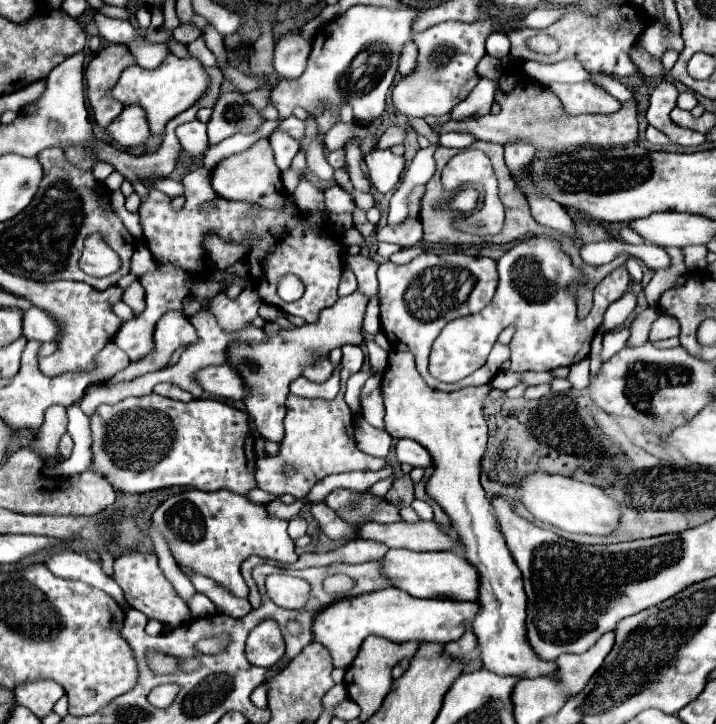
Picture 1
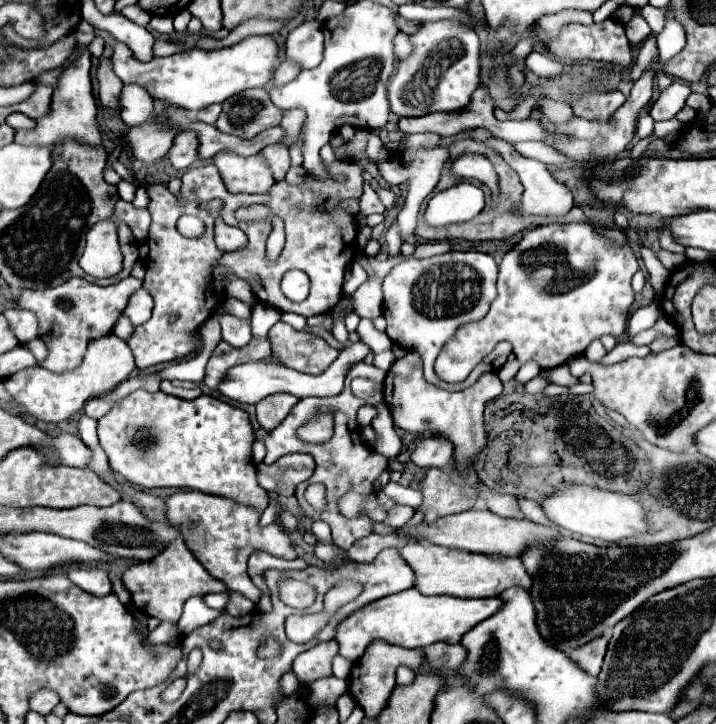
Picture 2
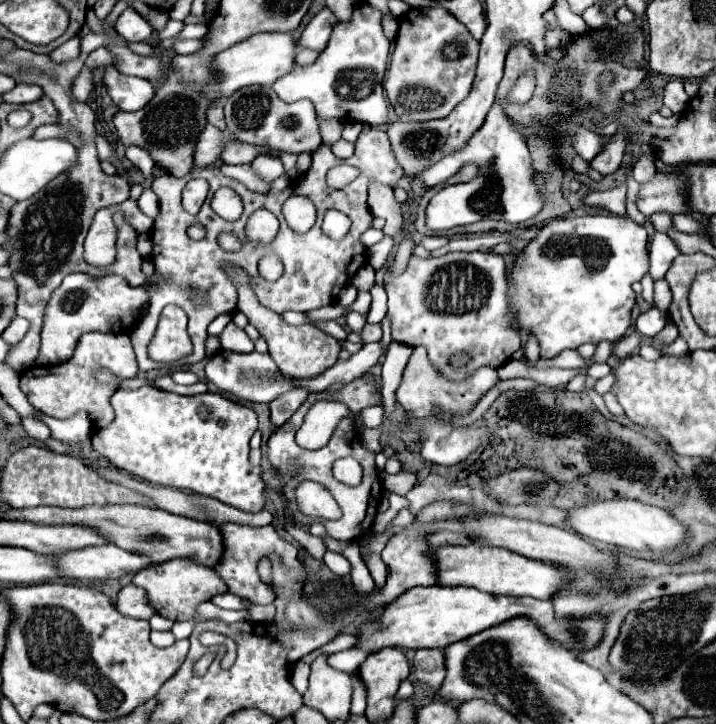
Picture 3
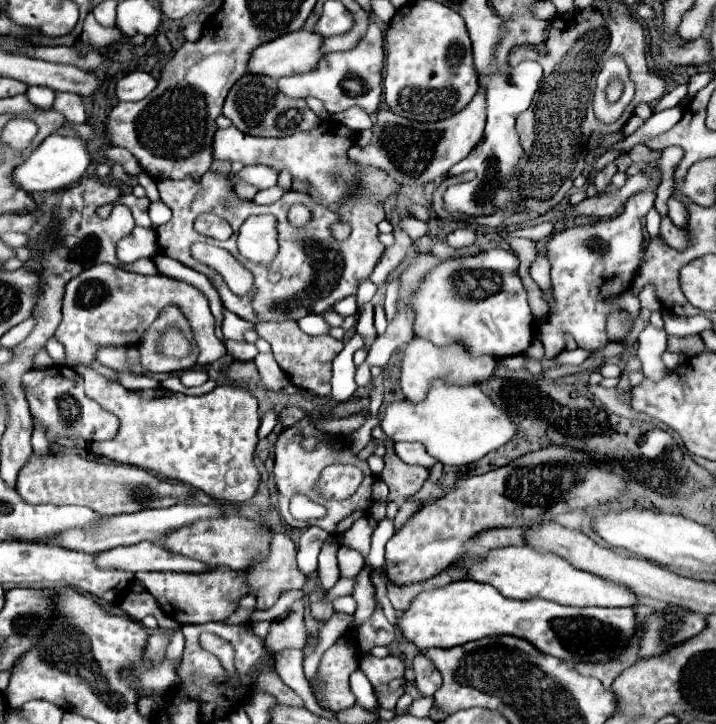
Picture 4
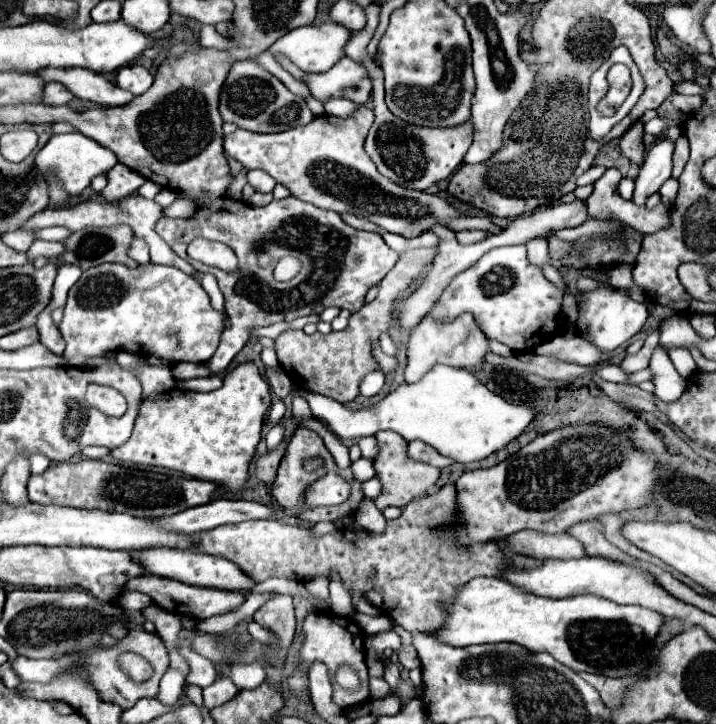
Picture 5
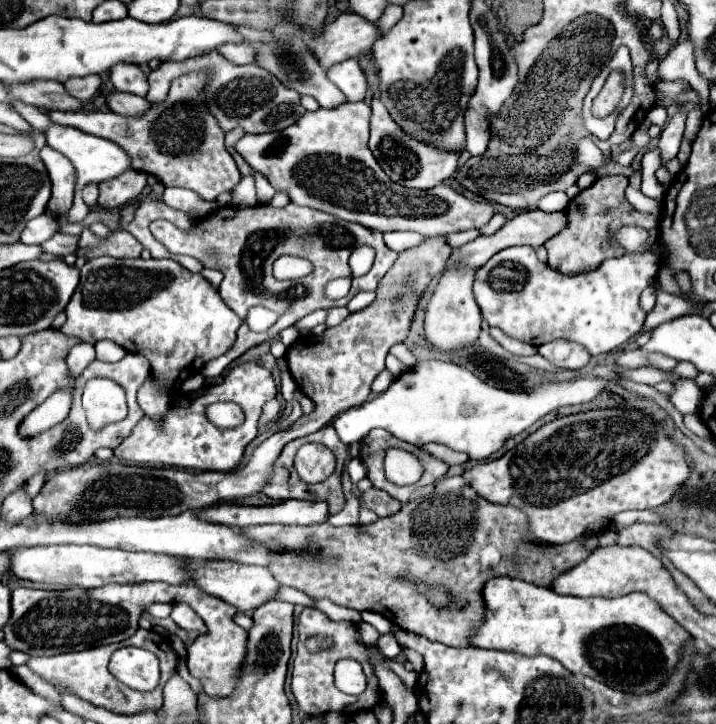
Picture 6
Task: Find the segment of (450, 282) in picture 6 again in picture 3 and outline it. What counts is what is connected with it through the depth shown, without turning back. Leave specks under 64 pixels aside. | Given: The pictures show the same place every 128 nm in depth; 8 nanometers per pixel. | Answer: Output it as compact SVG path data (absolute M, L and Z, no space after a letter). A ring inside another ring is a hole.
M416 346L412 350L412 356L408 360L408 366L404 370L404 376L402 376L402 384L400 388L396 390L396 400L404 406L406 412L410 412L412 416L416 418L424 418L428 414L432 414L438 406L442 408L444 414L450 414L450 416L456 416L456 414L468 414L476 402L496 384L498 380L498 374L494 368L490 366L482 366L478 368L470 378L462 380L462 382L452 382L448 378L444 378L434 366L432 362L428 360L428 354L426 354L426 348L424 346Z

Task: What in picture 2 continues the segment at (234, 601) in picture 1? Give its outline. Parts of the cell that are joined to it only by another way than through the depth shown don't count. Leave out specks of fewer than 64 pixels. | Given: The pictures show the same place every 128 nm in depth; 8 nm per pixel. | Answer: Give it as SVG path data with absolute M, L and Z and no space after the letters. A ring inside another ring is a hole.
M180 538L176 544L168 544L156 560L148 562L134 562L122 576L126 590L132 596L132 604L144 612L146 616L154 616L158 620L168 620L168 622L178 622L182 616L184 602L190 596L204 596L208 592L224 592L226 586L222 580L216 580L206 572L204 566L196 560L196 556L190 552L186 542Z

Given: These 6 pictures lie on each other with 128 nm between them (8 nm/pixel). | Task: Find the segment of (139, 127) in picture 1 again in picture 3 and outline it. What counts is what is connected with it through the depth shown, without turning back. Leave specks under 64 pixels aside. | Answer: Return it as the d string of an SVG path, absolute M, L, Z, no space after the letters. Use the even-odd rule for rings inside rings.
M112 66L106 68L103 82L114 104L124 112L144 108L144 104L148 104L148 100L152 100L154 96L154 86L148 80L138 76L126 76Z

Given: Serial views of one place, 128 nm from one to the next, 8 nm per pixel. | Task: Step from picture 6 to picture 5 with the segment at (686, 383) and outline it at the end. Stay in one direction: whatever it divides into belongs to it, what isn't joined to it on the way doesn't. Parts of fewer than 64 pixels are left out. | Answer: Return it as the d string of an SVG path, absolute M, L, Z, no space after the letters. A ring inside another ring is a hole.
M660 346L652 354L650 370L654 372L652 382L656 386L654 394L658 396L658 400L664 400L664 402L680 400L680 396L686 392L686 380L676 372L672 360Z

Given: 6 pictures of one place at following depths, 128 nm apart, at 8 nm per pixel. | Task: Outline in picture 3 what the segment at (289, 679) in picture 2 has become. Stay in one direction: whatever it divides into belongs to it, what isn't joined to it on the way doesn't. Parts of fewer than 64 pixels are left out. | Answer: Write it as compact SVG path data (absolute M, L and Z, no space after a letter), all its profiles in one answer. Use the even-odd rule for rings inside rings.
M301 660L293 664L290 669L290 681L300 694L304 694L308 689L310 673L310 665Z

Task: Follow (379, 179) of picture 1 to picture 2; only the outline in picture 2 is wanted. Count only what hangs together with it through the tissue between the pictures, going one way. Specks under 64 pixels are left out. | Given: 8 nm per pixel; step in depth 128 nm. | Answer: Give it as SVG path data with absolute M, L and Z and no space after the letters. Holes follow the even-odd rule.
M369 132L366 153L368 157L376 163L383 179L390 185L400 185L402 182L408 181L408 196L406 196L406 200L404 200L404 208L402 208L400 214L398 214L398 228L400 228L402 240L406 240L408 236L414 234L416 216L418 216L418 210L420 210L420 202L436 188L436 184L438 184L438 180L440 180L440 172L442 172L444 164L450 160L448 148L444 148L444 152L436 152L436 150L438 150L438 148L434 148L434 150L430 150L430 152L426 149L418 151L405 150L401 153L401 156L393 156L392 160L386 157L385 145L380 137ZM424 162L426 162L426 164L424 164Z

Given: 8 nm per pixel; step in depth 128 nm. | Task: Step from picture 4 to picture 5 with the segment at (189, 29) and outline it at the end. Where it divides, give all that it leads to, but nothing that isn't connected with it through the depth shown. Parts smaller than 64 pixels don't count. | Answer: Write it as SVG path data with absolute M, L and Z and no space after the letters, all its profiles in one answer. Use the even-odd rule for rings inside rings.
M203 25L197 33L199 36L200 45L203 47L211 47L220 50L220 44L224 42L224 38L220 35L214 26Z

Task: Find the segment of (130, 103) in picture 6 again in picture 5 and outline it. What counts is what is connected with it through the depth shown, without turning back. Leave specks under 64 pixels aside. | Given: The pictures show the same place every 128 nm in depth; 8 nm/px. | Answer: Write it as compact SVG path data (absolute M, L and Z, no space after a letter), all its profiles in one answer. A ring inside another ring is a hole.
M44 68L40 76L44 78L44 82L54 80L54 82L64 84L78 98L96 102L100 106L124 106L134 100L132 92L126 92L118 88L116 84L108 82L102 74L96 74L84 68L78 68L78 70L76 68L68 68L68 70Z

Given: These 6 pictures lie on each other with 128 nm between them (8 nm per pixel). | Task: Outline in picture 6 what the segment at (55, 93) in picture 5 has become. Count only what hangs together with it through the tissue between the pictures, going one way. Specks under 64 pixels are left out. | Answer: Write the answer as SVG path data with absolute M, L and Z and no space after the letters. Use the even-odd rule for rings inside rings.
M90 74L84 78L72 78L72 80L64 82L64 86L72 96L76 96L80 100L90 100L92 96L96 96L100 92L102 78L100 78L100 74Z

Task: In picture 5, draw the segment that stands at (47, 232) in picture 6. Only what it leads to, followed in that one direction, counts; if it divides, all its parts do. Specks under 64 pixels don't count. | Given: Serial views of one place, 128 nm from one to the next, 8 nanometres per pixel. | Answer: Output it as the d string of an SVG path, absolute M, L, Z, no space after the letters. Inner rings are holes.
M16 230L16 232L10 232L8 236L2 236L2 240L20 252L26 252L36 240L36 230Z

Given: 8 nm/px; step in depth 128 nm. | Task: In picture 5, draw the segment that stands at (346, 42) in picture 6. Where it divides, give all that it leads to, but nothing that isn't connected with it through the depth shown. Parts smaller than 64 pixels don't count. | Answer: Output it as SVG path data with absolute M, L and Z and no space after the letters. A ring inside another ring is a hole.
M328 20L322 26L302 26L296 28L294 32L288 32L286 36L282 36L280 40L276 40L276 44L272 44L268 48L270 54L284 54L288 56L300 70L304 72L326 72L328 68L332 68L340 58L344 58L344 46L350 40L352 30L348 30L346 26Z

